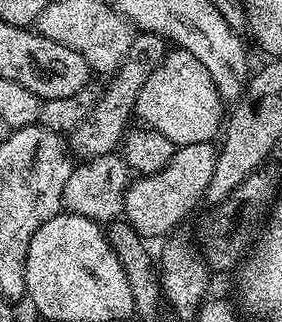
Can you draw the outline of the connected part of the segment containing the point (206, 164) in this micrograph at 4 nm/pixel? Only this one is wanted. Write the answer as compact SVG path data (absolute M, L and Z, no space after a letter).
M194 143L179 146L170 163L161 172L149 173L135 178L124 195L124 217L132 226L137 236L163 238L171 234L176 225L180 224L204 198L204 193L213 178L214 167L216 166L217 148L211 143Z

